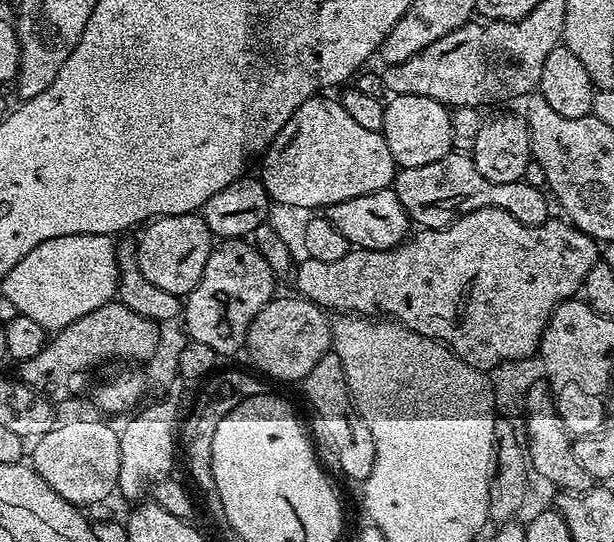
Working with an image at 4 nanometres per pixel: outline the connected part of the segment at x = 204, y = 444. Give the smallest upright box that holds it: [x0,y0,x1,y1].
[181,371,265,518]

